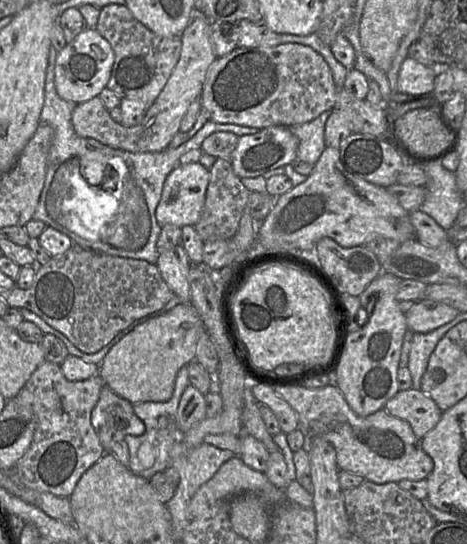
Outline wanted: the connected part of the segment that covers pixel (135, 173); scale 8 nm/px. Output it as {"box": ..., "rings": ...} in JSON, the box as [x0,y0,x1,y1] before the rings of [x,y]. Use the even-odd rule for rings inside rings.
{"box":[32,46,259,264],"rings":[[[51,46],[44,104],[39,117],[39,122],[47,123],[53,128],[54,138],[48,152],[44,186],[32,219],[42,221],[67,235],[82,249],[156,264],[159,255],[157,240],[162,229],[156,219],[156,208],[165,180],[180,164],[180,157],[192,149],[201,148],[203,141],[214,132],[233,132],[240,137],[254,134],[259,129],[209,120],[187,142],[175,149],[166,148],[160,152],[128,152],[113,149],[91,138],[79,137],[71,122],[77,103],[63,100],[55,89],[57,53]],[[107,165],[115,170],[116,183],[113,188],[104,189],[100,186],[107,181]]]}

